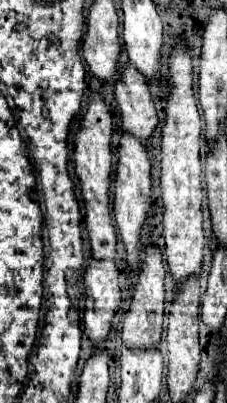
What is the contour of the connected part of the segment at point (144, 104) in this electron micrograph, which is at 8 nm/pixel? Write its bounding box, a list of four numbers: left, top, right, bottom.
[115,62,157,142]

